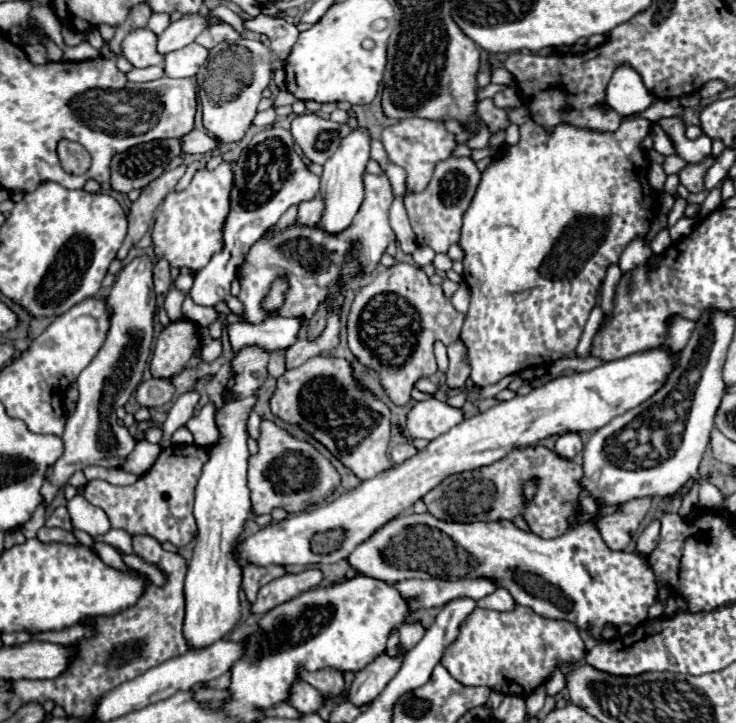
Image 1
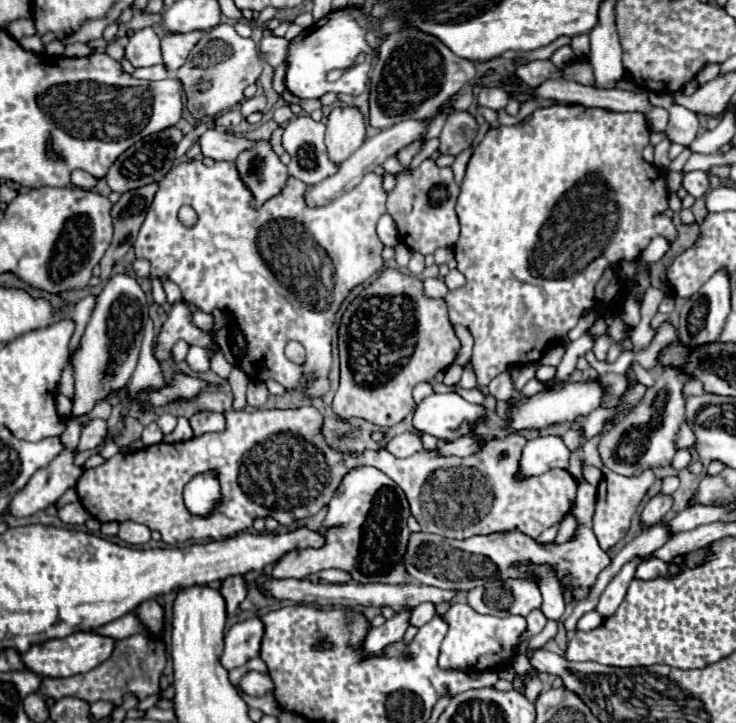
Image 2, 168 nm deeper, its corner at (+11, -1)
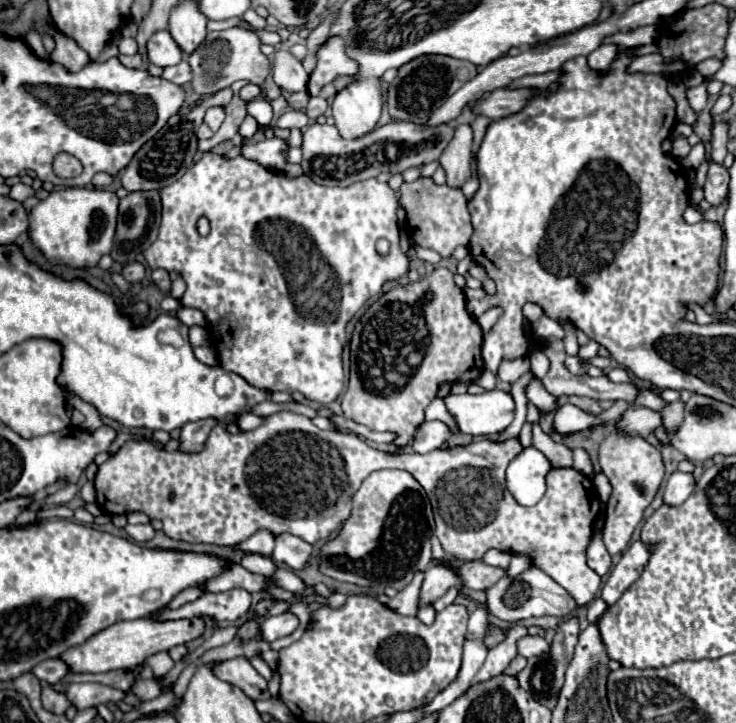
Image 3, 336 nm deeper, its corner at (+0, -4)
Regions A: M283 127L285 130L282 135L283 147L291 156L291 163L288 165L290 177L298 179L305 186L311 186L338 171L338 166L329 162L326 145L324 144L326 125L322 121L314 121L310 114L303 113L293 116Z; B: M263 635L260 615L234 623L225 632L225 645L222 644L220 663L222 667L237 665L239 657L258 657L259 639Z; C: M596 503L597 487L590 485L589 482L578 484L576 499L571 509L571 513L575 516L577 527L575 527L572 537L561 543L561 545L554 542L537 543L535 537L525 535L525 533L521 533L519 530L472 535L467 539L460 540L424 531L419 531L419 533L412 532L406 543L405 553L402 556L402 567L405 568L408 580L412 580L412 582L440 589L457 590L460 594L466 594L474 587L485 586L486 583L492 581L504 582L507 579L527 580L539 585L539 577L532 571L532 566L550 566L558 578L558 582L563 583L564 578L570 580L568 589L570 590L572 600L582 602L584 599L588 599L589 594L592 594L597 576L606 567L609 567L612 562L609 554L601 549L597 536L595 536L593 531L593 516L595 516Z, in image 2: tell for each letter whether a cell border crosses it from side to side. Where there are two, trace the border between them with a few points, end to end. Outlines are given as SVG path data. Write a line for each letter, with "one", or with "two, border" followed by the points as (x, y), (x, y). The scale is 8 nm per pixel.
A: one
B: one
C: one

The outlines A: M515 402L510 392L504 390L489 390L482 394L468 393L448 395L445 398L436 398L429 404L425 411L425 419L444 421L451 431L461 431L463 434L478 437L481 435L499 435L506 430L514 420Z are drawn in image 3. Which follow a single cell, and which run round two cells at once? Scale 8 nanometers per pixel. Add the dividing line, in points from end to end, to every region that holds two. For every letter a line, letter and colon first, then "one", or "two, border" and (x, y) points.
A: two, border (445, 398), (444, 403), (447, 410), (455, 419), (459, 430)

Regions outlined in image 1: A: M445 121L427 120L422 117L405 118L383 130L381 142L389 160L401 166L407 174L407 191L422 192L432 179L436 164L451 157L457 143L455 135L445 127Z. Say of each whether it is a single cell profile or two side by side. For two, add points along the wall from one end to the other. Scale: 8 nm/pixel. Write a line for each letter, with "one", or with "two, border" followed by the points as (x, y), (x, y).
A: one

